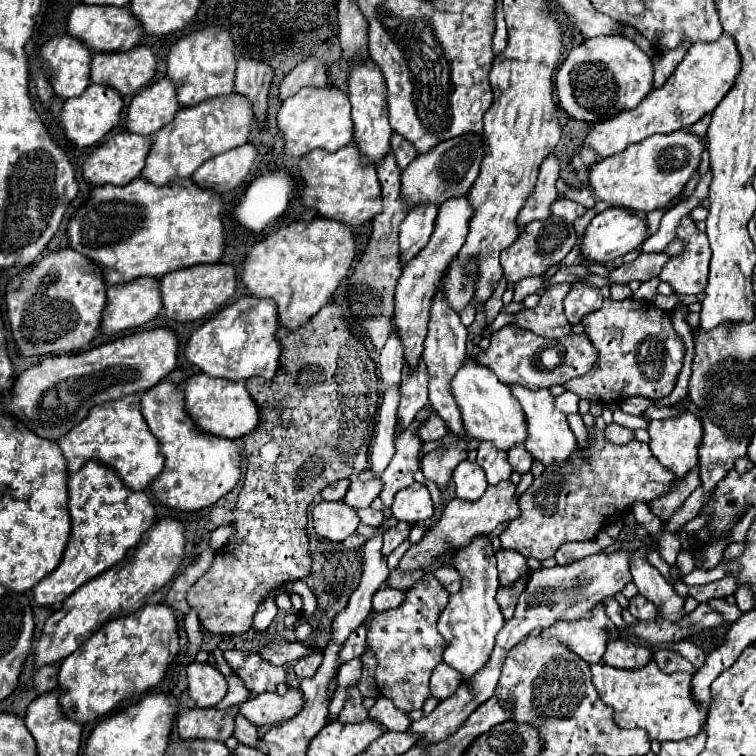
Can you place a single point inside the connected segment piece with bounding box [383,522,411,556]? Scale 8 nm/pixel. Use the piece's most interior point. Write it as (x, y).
(399, 533)

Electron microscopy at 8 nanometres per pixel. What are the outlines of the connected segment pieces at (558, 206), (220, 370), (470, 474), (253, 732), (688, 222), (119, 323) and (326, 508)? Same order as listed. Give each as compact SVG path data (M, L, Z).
M559 198L559 200L555 200L555 202L551 204L551 212L553 212L555 216L563 218L563 220L573 222L575 218L579 218L579 216L585 212L585 208L583 208L581 204L577 204L577 202L569 200L569 198Z
M243 296L237 302L225 306L215 316L211 316L203 326L199 326L187 346L185 360L197 366L201 372L213 378L225 380L247 380L251 376L273 378L279 364L281 344L277 340L277 306L273 300L259 300L255 296Z
M469 460L461 462L455 468L453 482L455 482L455 488L457 488L457 498L471 500L471 502L479 500L483 496L485 488L489 486L483 468L477 462L469 462Z
M237 716L233 736L235 736L241 744L245 744L245 746L255 746L255 744L257 744L257 726L251 724L247 718Z
M683 216L675 236L685 244L685 250L667 260L659 278L673 286L677 294L701 294L707 284L711 248L705 232L695 228L691 216Z
M141 278L125 286L111 286L107 288L107 304L101 316L101 332L111 336L111 334L119 334L129 328L139 328L151 322L161 308L163 304L161 304L161 290L159 290L157 278Z
M319 502L313 508L313 524L319 536L343 542L357 530L359 516L343 502Z

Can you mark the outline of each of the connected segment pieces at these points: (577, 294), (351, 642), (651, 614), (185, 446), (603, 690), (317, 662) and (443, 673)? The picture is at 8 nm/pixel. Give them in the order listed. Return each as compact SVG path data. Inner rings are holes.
M577 282L577 284L573 284L571 292L563 300L565 316L571 324L579 324L583 316L599 310L601 302L603 302L603 296L597 286L589 284L589 282Z
M372 608L372 612L369 613L367 618L362 623L356 631L355 634L351 634L347 641L344 643L341 651L340 651L340 659L339 665L352 660L356 657L361 657L366 647L366 631L367 625L372 620L372 614L374 609Z
M635 596L629 604L629 612L637 618L637 620L655 620L657 618L657 608L653 608L653 604L649 604L649 600L645 600L643 596Z
M159 382L147 390L141 396L141 412L153 436L161 444L161 454L165 456L163 472L151 482L151 490L163 506L181 512L195 512L215 504L221 496L235 488L241 476L241 456L235 442L197 432L185 412L183 394L175 384Z
M653 660L639 672L609 668L605 662L591 664L591 672L601 700L613 706L615 722L621 728L643 728L651 740L665 742L697 736L707 724L707 708L693 698L690 673L663 674Z
M313 652L311 656L307 656L307 658L301 658L301 660L297 660L297 664L295 664L295 674L297 674L297 678L299 680L303 680L303 678L313 678L313 674L317 672L317 668L321 666L321 652Z
M441 662L431 676L431 696L443 700L449 698L461 684L461 674L453 668L449 668L445 662Z

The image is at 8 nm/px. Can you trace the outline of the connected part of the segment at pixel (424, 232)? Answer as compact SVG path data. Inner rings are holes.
M421 204L411 208L411 212L401 222L399 232L399 250L401 250L401 264L405 266L413 260L419 250L423 250L433 234L433 224L437 218L437 208L433 204Z

